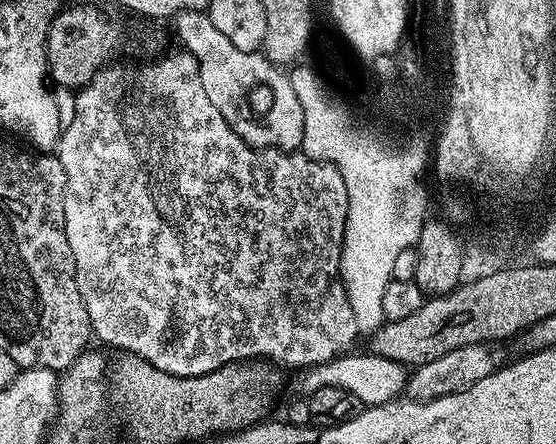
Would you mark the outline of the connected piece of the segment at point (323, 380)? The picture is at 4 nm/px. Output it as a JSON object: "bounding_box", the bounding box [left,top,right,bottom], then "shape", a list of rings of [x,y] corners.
{"bounding_box":[290,351,408,407],"shape":[[[350,351],[319,365],[308,365],[304,369],[297,370],[291,376],[294,377],[290,381],[291,394],[309,399],[316,391],[320,391],[320,387],[344,387],[344,391],[352,391],[352,395],[360,399],[362,406],[369,407],[395,400],[405,390],[408,376],[407,366],[376,355],[372,351],[354,352]]]}

